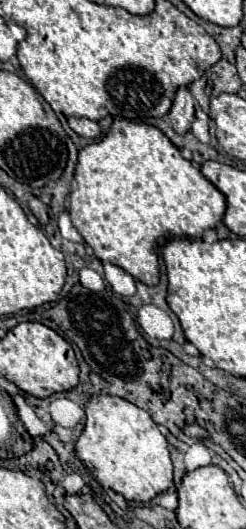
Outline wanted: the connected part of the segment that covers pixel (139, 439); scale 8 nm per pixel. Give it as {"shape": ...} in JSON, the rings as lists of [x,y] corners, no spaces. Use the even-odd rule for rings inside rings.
{"shape":[[[110,394],[92,396],[84,410],[86,426],[76,442],[76,456],[104,488],[112,488],[126,500],[150,502],[156,494],[166,492],[172,486],[168,442],[148,412]]]}

